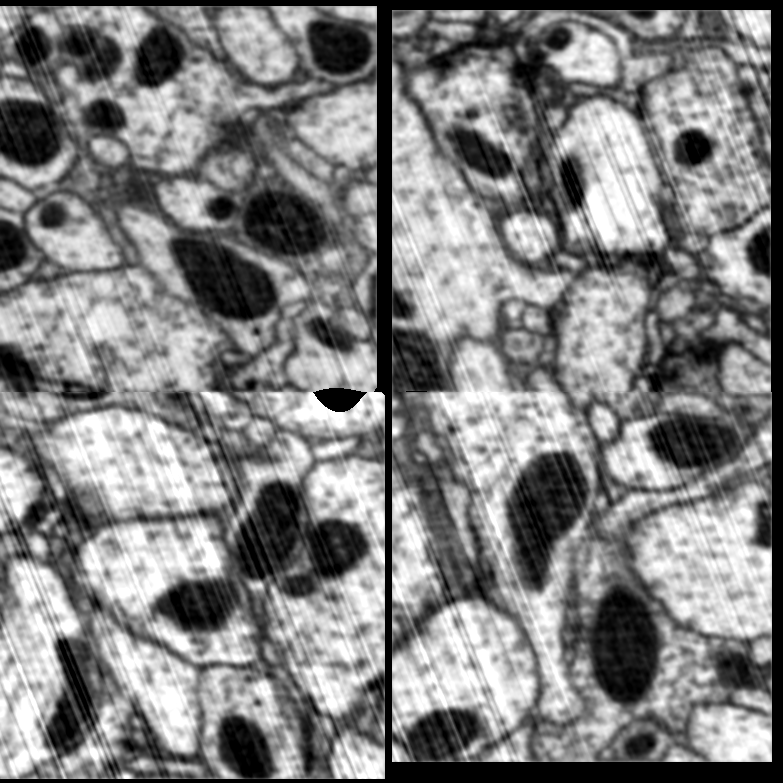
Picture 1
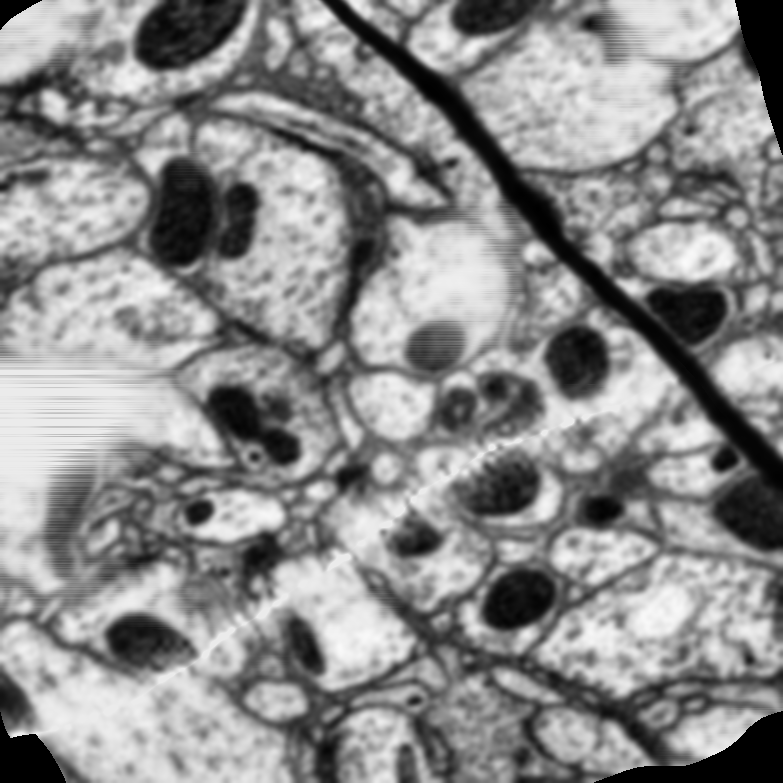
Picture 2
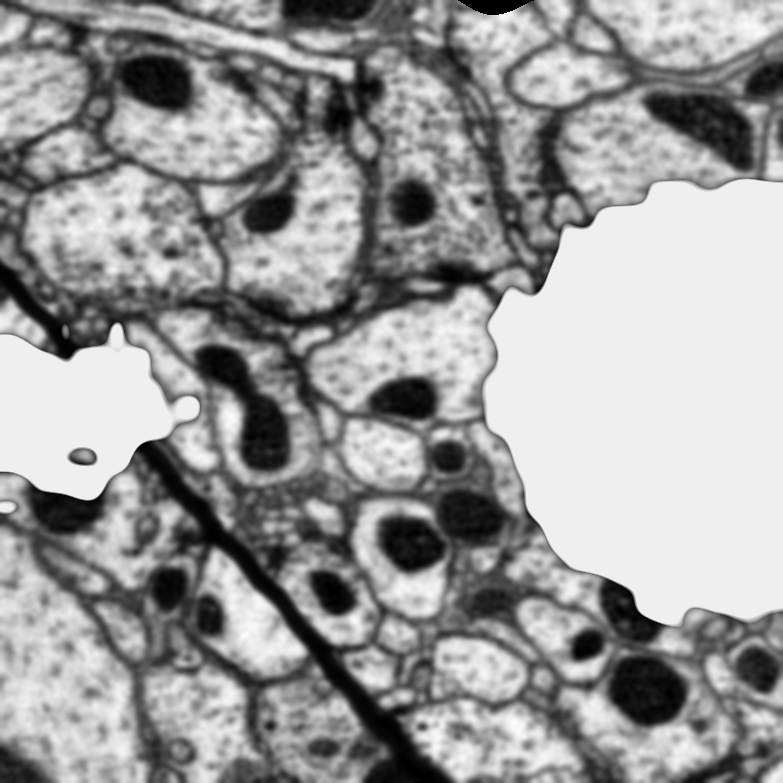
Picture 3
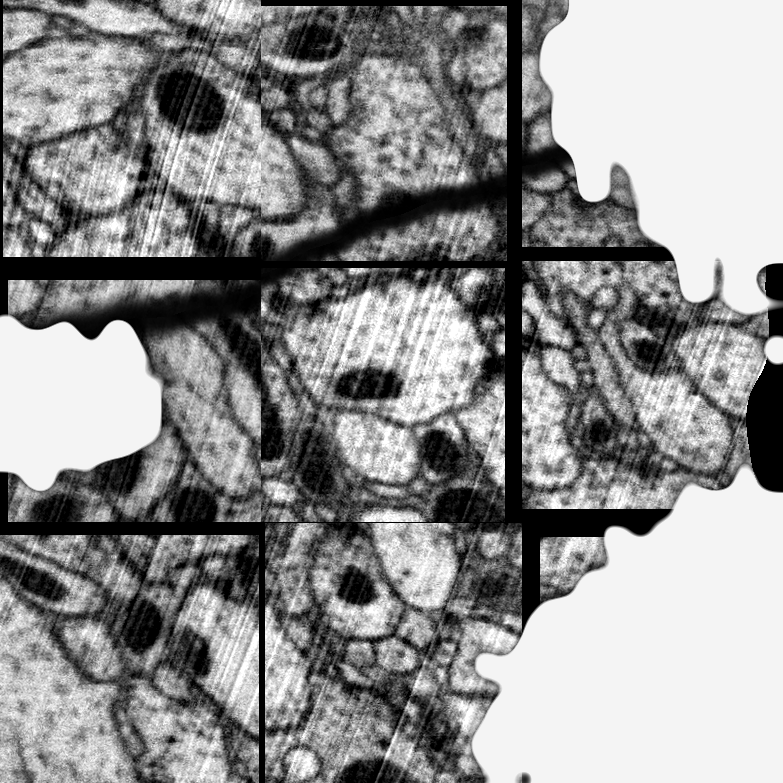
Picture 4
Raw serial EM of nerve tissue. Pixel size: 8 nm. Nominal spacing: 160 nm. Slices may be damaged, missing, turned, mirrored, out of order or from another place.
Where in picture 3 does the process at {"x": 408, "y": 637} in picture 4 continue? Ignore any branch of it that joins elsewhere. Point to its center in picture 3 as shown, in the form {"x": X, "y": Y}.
{"x": 400, "y": 637}

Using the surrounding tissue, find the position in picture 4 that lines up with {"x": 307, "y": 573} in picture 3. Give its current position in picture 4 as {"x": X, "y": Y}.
{"x": 324, "y": 545}

